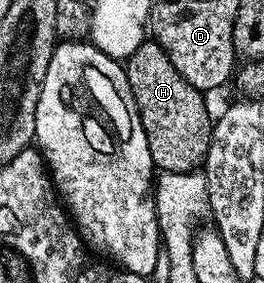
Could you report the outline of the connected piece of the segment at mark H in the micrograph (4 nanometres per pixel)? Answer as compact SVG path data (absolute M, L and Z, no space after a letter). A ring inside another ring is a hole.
M146 40L137 50L126 59L128 83L134 96L136 114L142 120L142 128L146 132L146 144L150 144L150 156L152 165L157 171L165 174L174 172L190 172L200 170L210 148L211 132L214 118L208 115L208 106L204 103L205 95L174 64L170 64L170 56L159 46L155 40Z

